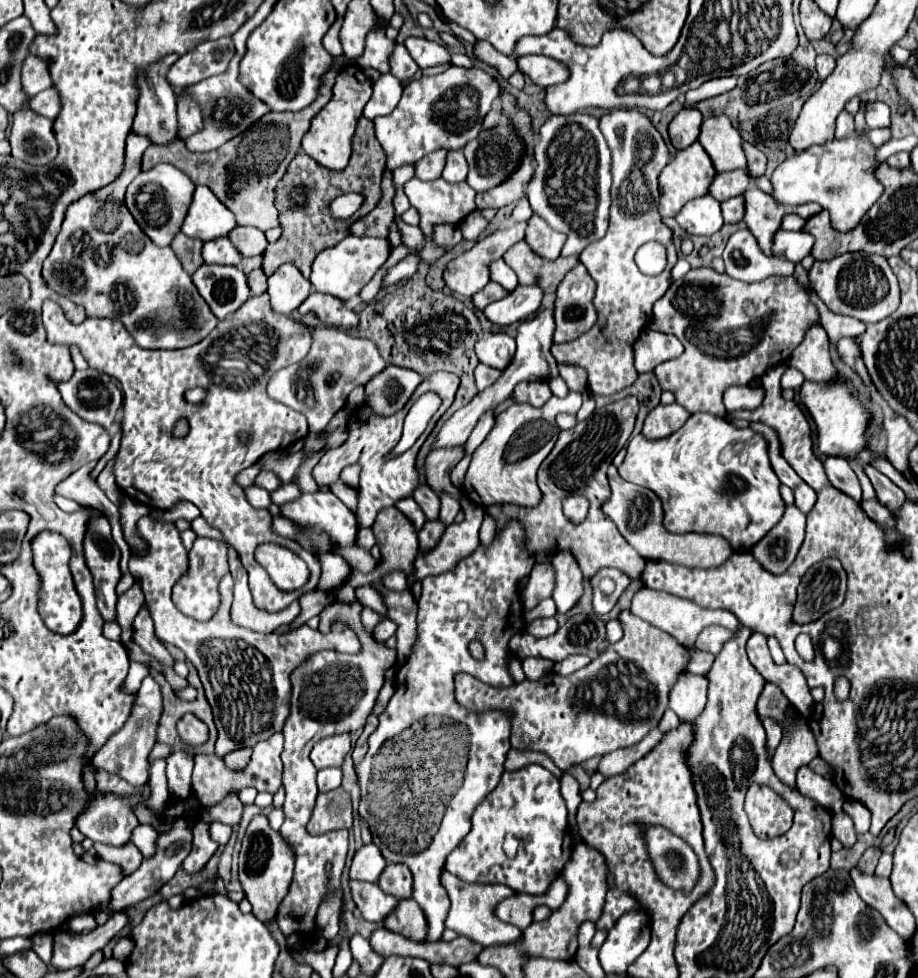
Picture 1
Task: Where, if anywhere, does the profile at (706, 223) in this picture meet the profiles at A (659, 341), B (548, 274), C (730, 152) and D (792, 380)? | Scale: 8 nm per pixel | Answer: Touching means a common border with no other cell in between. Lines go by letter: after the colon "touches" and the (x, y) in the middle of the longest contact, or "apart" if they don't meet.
A: apart
B: apart
C: apart
D: apart

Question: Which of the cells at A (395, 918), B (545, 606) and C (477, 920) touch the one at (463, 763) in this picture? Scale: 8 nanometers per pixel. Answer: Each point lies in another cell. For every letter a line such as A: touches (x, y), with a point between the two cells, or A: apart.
A: touches (423, 915)
B: touches (524, 617)
C: touches (447, 895)

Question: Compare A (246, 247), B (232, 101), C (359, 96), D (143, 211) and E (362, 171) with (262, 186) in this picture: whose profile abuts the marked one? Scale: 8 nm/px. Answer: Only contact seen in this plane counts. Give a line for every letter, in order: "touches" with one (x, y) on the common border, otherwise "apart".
A: touches (252, 226)
B: touches (240, 133)
C: touches (321, 108)
D: touches (176, 168)
E: touches (276, 187)

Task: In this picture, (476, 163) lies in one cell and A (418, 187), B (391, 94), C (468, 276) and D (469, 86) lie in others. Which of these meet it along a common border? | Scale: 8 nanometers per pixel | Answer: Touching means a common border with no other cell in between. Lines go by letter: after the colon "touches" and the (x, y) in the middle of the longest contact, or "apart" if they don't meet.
A: touches (470, 186)
B: apart
C: apart
D: touches (472, 139)

